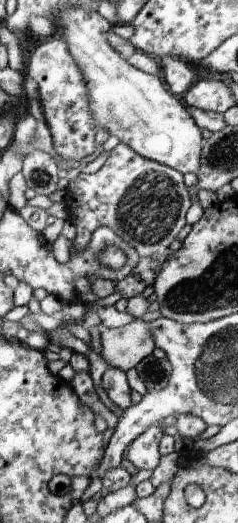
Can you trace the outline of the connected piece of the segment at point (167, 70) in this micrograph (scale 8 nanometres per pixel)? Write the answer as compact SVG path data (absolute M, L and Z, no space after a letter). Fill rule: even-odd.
M175 57L159 58L159 62L162 66L162 77L177 97L184 96L197 81L192 62Z

